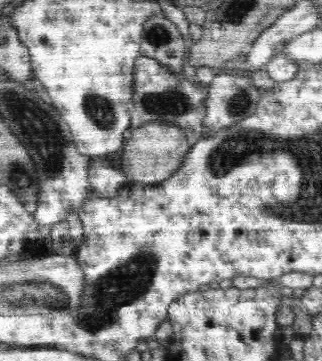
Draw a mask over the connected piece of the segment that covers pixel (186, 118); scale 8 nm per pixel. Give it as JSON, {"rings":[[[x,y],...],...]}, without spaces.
{"rings":[[[141,55],[136,60],[134,68],[134,91],[132,96],[132,113],[130,120],[131,127],[137,128],[148,122],[167,123],[177,125],[187,132],[201,133],[204,125],[205,101],[208,95],[208,86],[200,84],[195,77],[191,83],[184,79],[177,81],[176,74],[163,66],[160,62],[147,56]]]}

